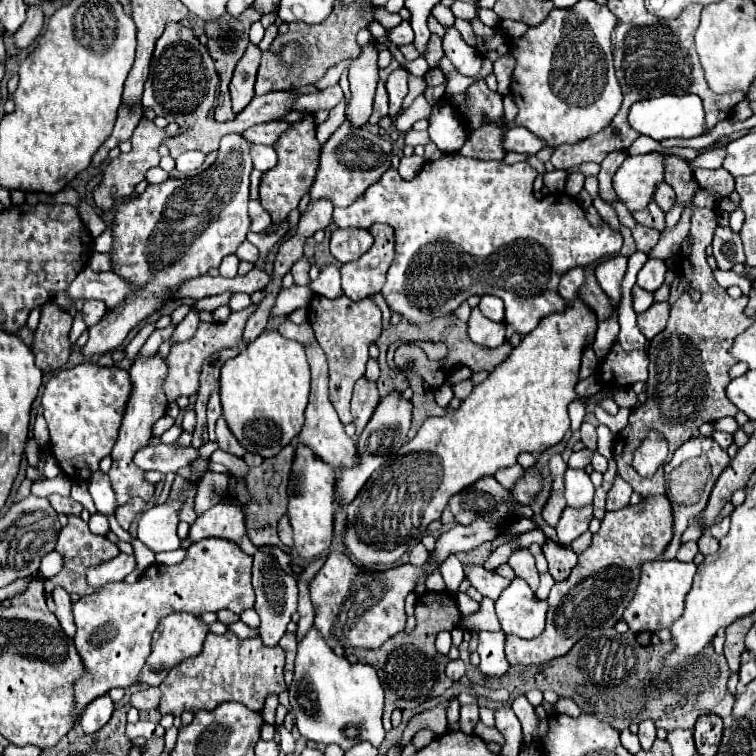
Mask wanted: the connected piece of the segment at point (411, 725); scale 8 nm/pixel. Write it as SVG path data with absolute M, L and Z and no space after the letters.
M449 700L441 702L439 706L435 706L435 708L427 710L427 712L421 712L421 714L413 716L413 718L407 722L407 726L405 726L405 730L403 730L403 736L399 738L397 746L399 746L399 748L405 748L419 730L431 730L435 736L445 734L445 730L447 730L447 718L445 718L447 706L449 706Z

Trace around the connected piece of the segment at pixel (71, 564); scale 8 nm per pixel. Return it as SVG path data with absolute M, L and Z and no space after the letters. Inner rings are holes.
M69 516L69 524L61 530L59 538L57 538L57 548L55 548L63 558L65 558L65 564L63 564L63 570L53 576L51 580L45 580L45 590L47 594L51 594L55 590L55 586L61 586L65 588L69 594L79 594L79 596L87 596L87 594L95 594L99 592L97 588L89 586L85 574L91 566L99 566L101 562L107 562L111 558L115 558L119 554L119 548L115 544L111 544L105 536L95 536L89 532L87 524L79 518L79 516ZM111 556L111 558L109 558Z

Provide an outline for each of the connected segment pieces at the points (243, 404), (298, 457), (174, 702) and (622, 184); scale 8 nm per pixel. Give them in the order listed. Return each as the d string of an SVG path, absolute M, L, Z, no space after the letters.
M265 330L243 352L239 352L235 358L225 362L221 366L221 378L219 378L221 406L223 406L225 422L233 432L233 436L239 440L239 444L247 452L259 454L263 458L277 456L287 444L291 444L293 438L303 428L303 412L309 398L309 382L311 382L311 376L309 376L309 364L307 364L303 344L283 338L277 330L271 330L271 332Z
M299 446L295 450L291 478L287 486L289 496L289 520L293 528L295 550L301 558L313 560L321 556L333 538L333 516L335 516L335 468L321 462L309 446Z
M225 632L223 636L209 634L209 638L217 638L217 642L207 640L201 654L181 662L161 682L161 714L181 716L184 711L215 710L223 702L241 702L249 710L261 712L267 694L287 690L283 680L285 652L279 646L267 648L257 636L241 640L233 632Z
M649 152L641 156L627 156L613 176L613 188L625 206L635 212L647 208L653 200L655 188L663 182L663 160L661 152Z

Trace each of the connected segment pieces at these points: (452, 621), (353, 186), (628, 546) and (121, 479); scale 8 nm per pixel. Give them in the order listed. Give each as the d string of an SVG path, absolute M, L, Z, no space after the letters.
M425 592L415 608L415 630L411 634L399 632L397 636L389 638L381 648L375 650L365 650L365 648L347 648L345 654L355 654L359 658L359 662L369 664L377 670L379 680L383 684L385 690L385 716L383 716L383 724L385 730L391 730L391 712L395 708L417 708L419 704L423 704L425 700L437 698L441 696L451 684L453 680L449 680L445 676L445 666L449 662L447 656L439 654L435 650L435 636L441 630L451 632L453 628L457 628L461 624L461 614L457 610L457 600L455 596L451 596L449 592Z
M349 122L337 128L337 132L321 148L321 164L311 186L311 200L329 198L335 206L351 206L365 194L387 170L391 168L391 142L367 128L351 128Z
M665 494L641 502L639 510L633 506L625 506L617 512L607 512L601 522L601 530L597 534L593 534L591 546L579 556L579 562L573 568L571 576L565 582L557 582L551 588L545 632L533 640L521 640L517 636L507 636L507 640L505 640L507 662L511 666L519 666L519 664L531 666L531 664L551 662L553 658L565 656L589 632L599 630L599 628L613 628L621 620L625 606L633 598L633 590L637 588L641 564L647 560L657 560L663 554L663 550L667 548L667 544L671 542L671 538L673 538L673 518L671 518L671 506L669 506L669 500L665 498Z
M157 354L153 358L135 360L129 374L131 374L131 382L133 382L133 394L127 402L127 410L125 410L125 416L123 416L119 438L117 438L117 444L111 452L113 466L109 470L109 482L113 486L117 506L123 506L133 496L141 496L145 502L153 498L155 484L145 480L145 472L133 464L133 456L135 456L137 450L141 450L149 444L153 424L167 412L167 398L163 394L163 378L167 374L167 366L165 366L165 362L161 362L161 356Z

